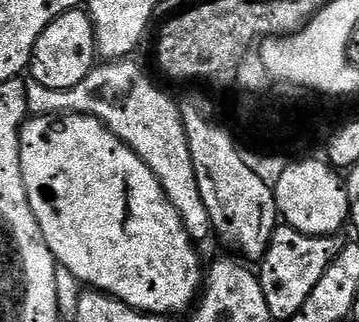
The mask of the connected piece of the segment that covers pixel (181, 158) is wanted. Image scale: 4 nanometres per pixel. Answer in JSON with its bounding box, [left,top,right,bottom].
[26,59,212,243]

